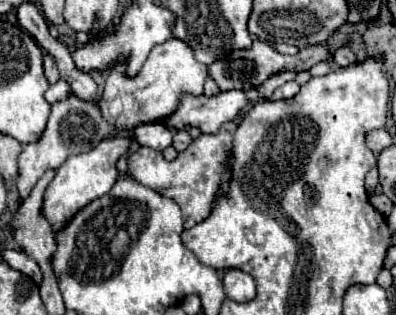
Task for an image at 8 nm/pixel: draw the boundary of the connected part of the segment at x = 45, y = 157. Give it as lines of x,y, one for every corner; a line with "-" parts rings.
70,96
64,102
52,104
52,114
50,114
50,120
48,120
48,126
46,126
42,138
38,142
34,142
34,144
26,144
20,158
18,158
18,170
20,170
20,176
18,176
18,182
16,182
18,196
20,196
18,202
26,200
26,196
30,194
30,190
34,188
34,184
40,180
40,176
46,170
60,168
64,164
64,160
68,156
72,156
72,154
92,150
108,134
126,134
126,132
120,132
116,126
108,124
102,118
98,106
82,102
76,96

